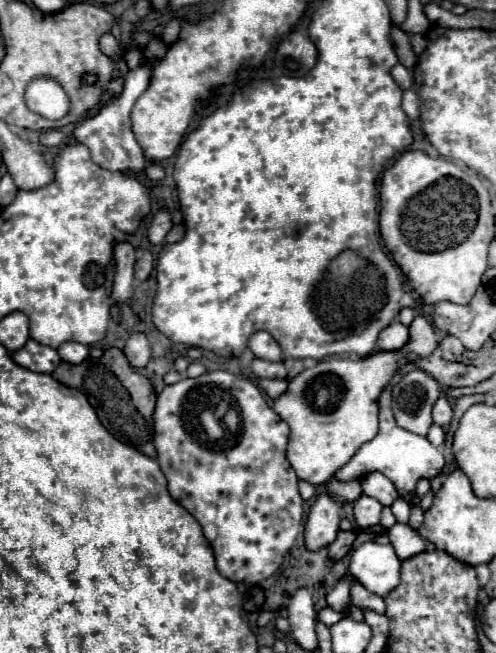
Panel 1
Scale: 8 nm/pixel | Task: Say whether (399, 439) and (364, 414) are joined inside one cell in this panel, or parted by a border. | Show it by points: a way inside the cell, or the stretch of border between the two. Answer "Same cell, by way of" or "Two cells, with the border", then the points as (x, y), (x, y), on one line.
Two cells, with the border (344, 467), (364, 443), (371, 441), (378, 434), (378, 401), (382, 391), (388, 387)

